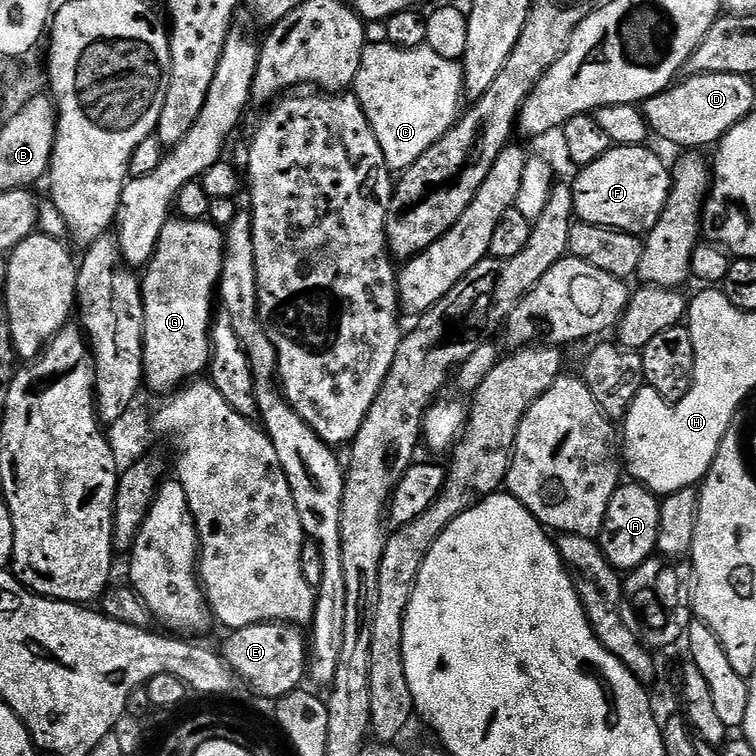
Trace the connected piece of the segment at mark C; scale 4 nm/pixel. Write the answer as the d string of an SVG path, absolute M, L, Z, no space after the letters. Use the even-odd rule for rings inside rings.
M365 43L354 95L382 146L389 169L399 174L412 164L438 138L442 138L462 115L460 99L465 99L464 69L450 58L434 54L427 46L423 48L399 48L393 44Z

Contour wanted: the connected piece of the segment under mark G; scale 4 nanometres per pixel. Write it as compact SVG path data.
M169 218L165 220L163 226L160 228L160 237L158 238L158 244L152 255L152 259L148 261L146 267L142 272L142 279L140 282L140 293L142 294L142 302L144 303L144 378L143 383L148 384L156 392L164 392L163 394L171 393L173 390L179 389L185 382L191 381L193 378L199 377L201 373L208 367L208 361L212 358L212 337L210 335L210 329L214 323L214 315L212 316L212 300L214 304L214 297L218 292L218 285L220 283L220 271L222 270L222 262L224 261L224 232L217 228L215 224L209 222L207 219L203 220L186 220L183 218Z

